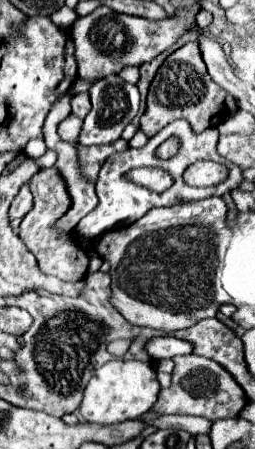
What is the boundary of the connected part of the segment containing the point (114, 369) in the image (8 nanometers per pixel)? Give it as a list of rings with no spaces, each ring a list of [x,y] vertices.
[[[112,359],[106,365],[102,365],[94,373],[90,383],[86,385],[80,413],[90,423],[116,425],[116,423],[136,419],[136,417],[148,413],[154,407],[158,393],[160,393],[160,383],[158,383],[156,371],[150,363]]]

